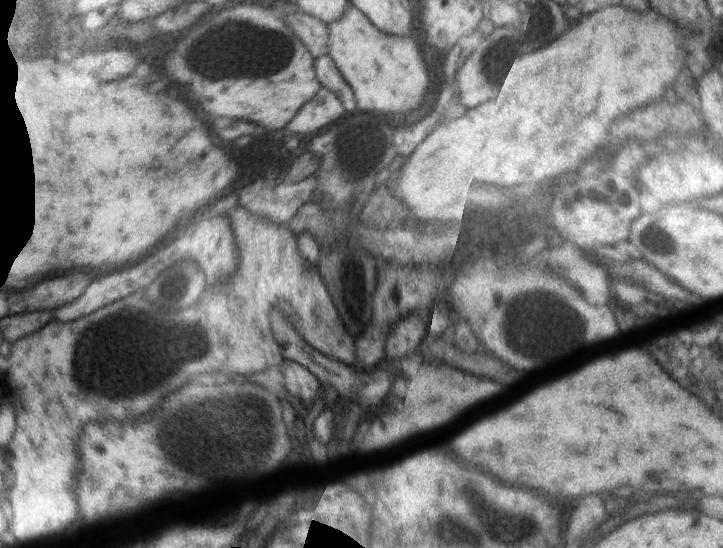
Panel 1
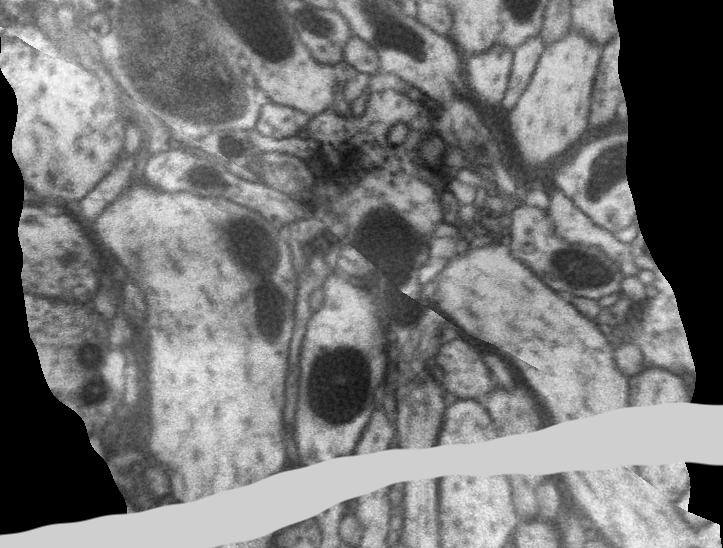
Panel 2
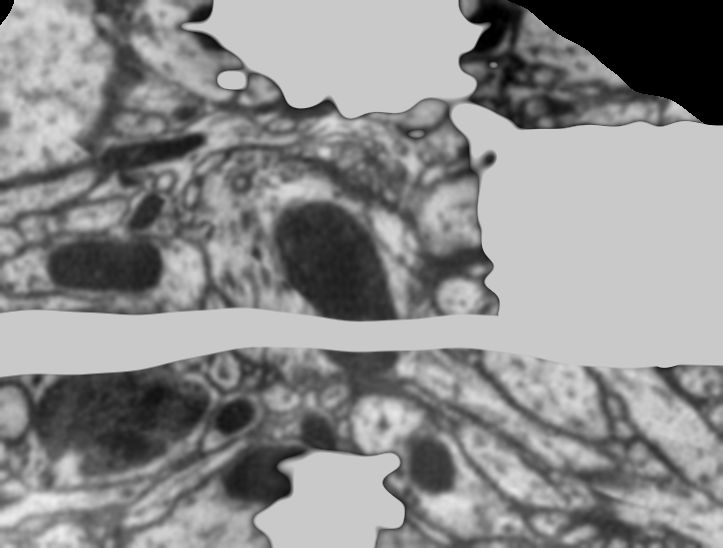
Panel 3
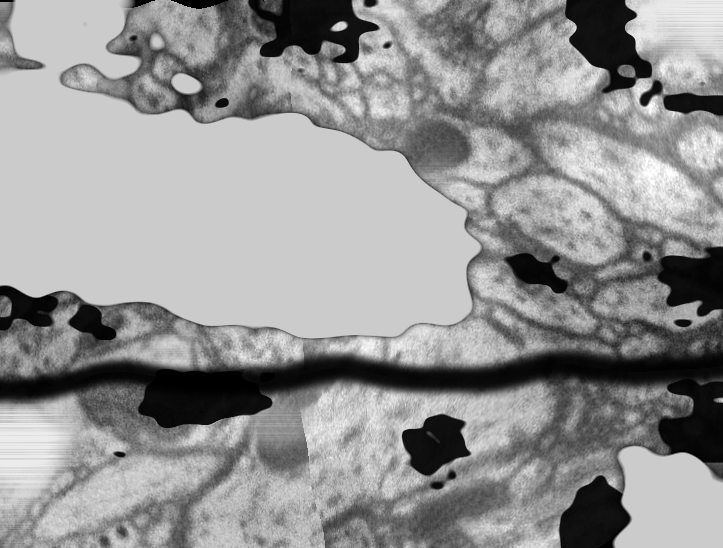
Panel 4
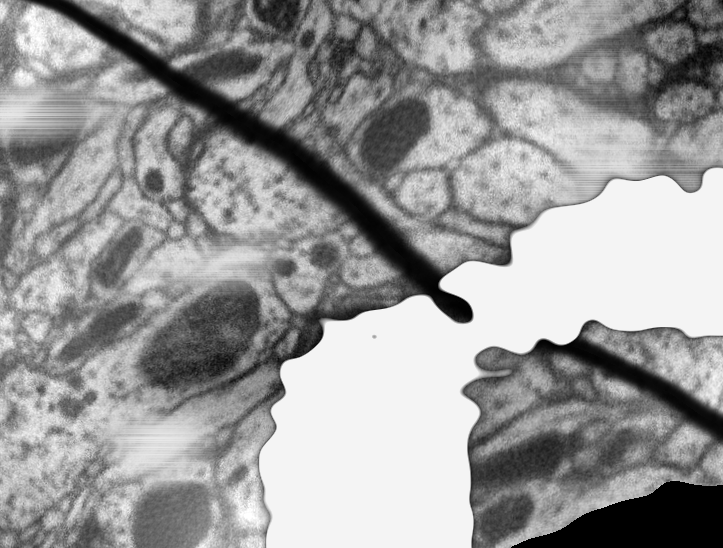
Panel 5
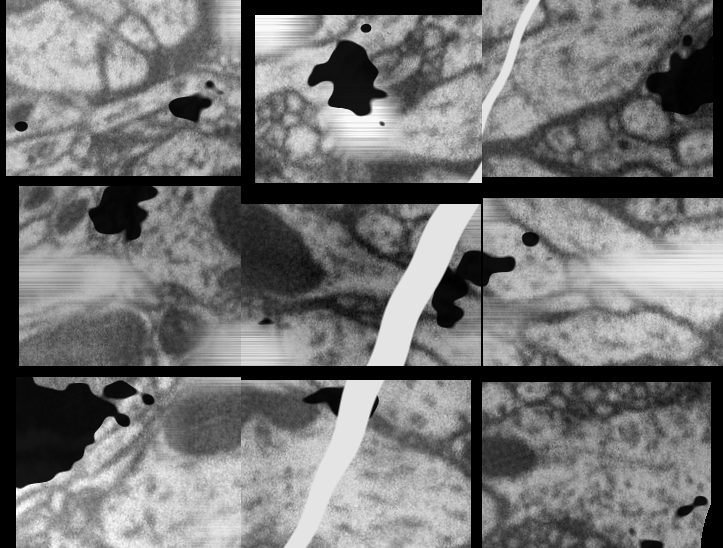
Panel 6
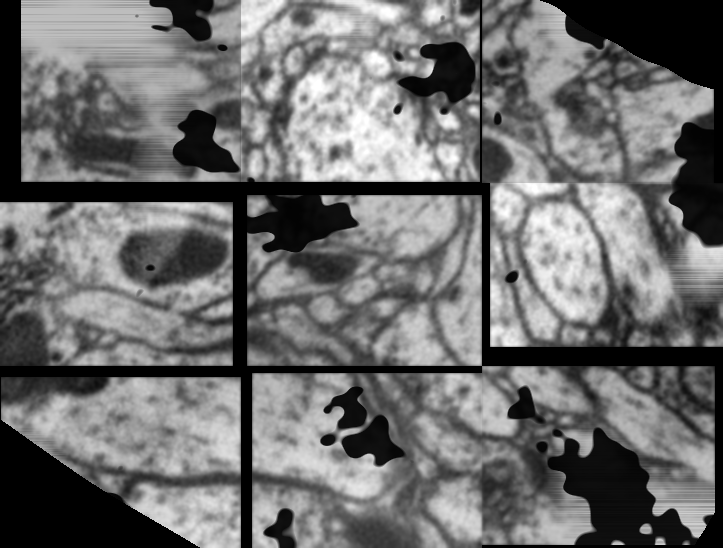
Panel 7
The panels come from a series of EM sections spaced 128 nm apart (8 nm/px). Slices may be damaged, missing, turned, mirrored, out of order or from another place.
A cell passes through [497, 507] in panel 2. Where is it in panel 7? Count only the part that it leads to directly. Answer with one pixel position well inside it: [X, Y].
[559, 248]

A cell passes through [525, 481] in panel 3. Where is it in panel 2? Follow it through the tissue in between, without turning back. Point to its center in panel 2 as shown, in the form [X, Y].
[373, 510]

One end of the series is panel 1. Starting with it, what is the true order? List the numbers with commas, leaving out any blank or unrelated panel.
1, 2, 3, 6, 4, 5, 7

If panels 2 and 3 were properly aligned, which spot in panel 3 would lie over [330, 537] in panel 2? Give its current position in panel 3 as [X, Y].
[526, 536]

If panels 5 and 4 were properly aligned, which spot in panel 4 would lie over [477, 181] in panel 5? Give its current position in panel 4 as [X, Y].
[506, 203]

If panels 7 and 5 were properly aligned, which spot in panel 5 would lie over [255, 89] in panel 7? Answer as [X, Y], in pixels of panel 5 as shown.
[157, 193]

